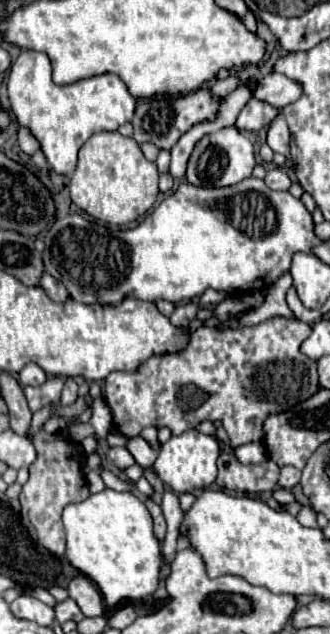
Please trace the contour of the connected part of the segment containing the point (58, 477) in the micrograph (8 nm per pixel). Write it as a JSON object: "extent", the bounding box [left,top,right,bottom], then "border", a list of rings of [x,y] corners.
{"extent":[20,429,88,555],"border":[[[40,429],[36,435],[30,437],[30,441],[36,447],[36,461],[30,465],[30,479],[22,487],[20,493],[20,505],[26,511],[30,523],[34,525],[38,533],[38,543],[46,547],[54,555],[64,555],[66,539],[64,539],[64,527],[62,527],[62,509],[68,503],[84,501],[88,491],[88,481],[82,473],[84,465],[84,453],[80,451],[80,445],[76,445],[66,431],[58,433],[46,433]]]}

